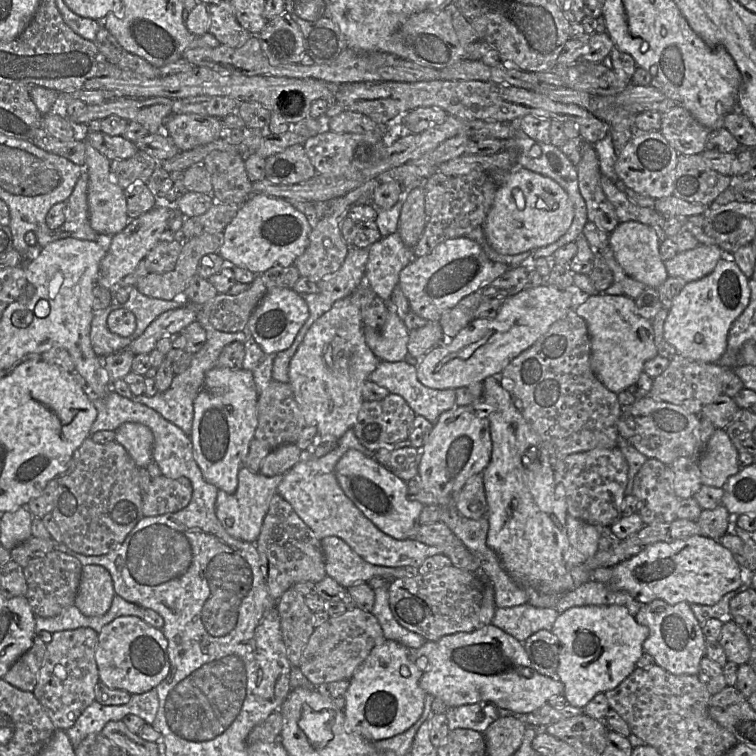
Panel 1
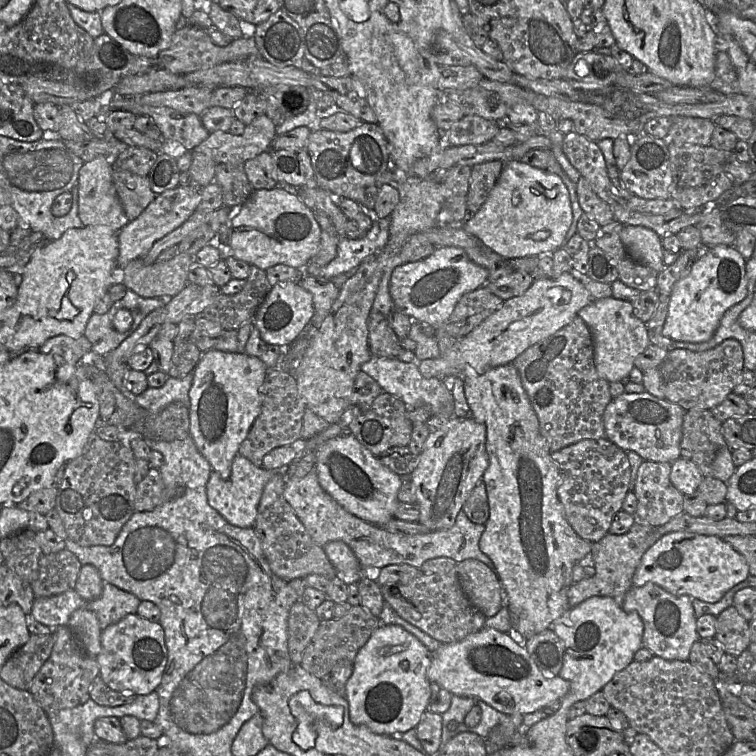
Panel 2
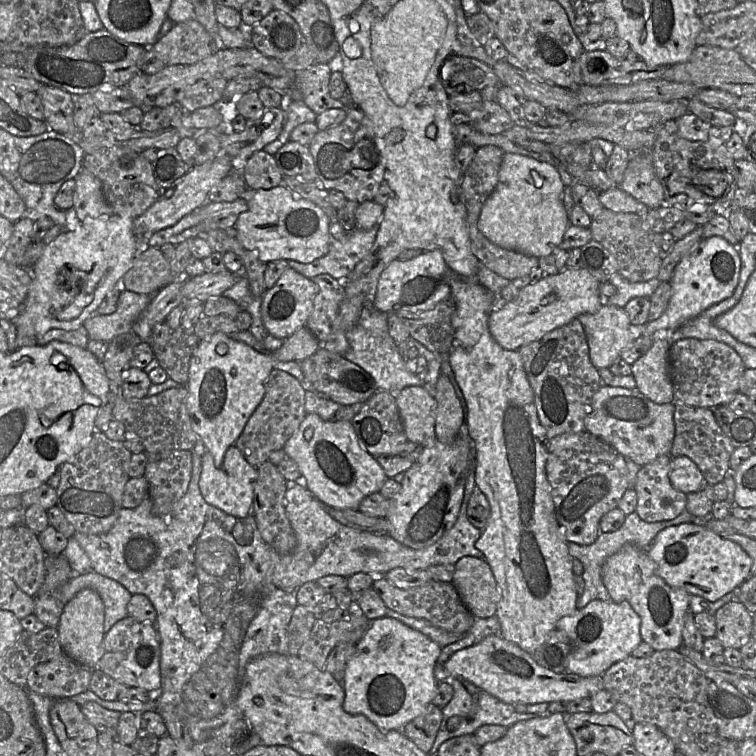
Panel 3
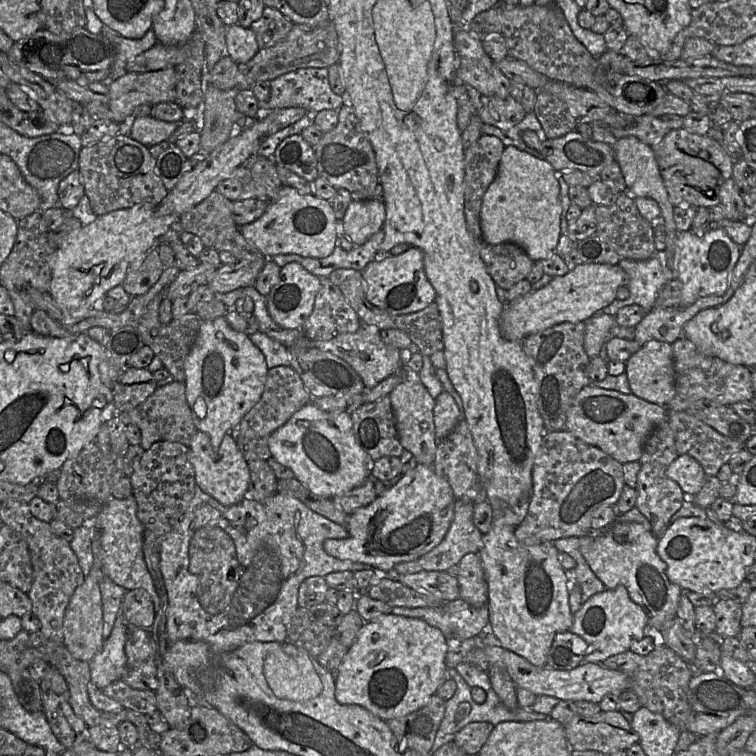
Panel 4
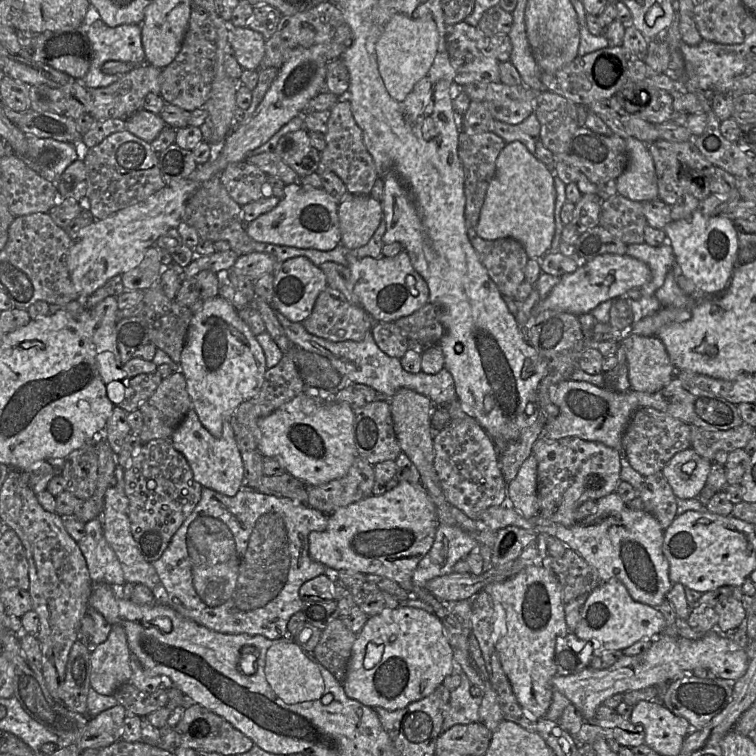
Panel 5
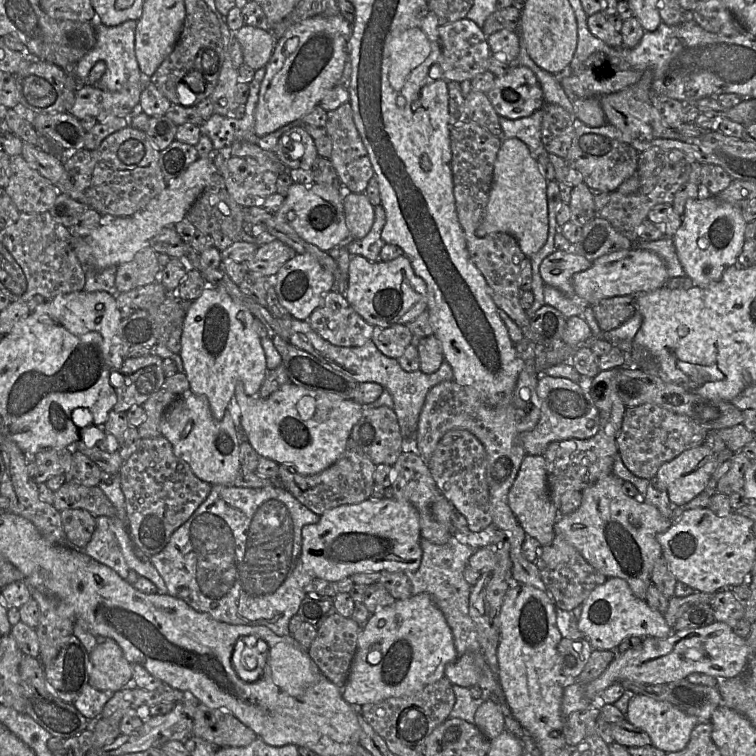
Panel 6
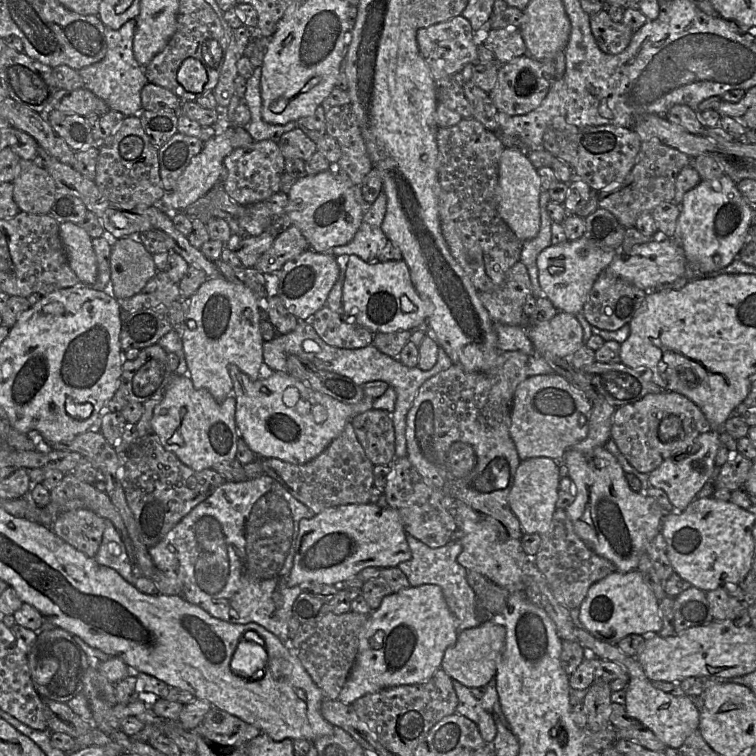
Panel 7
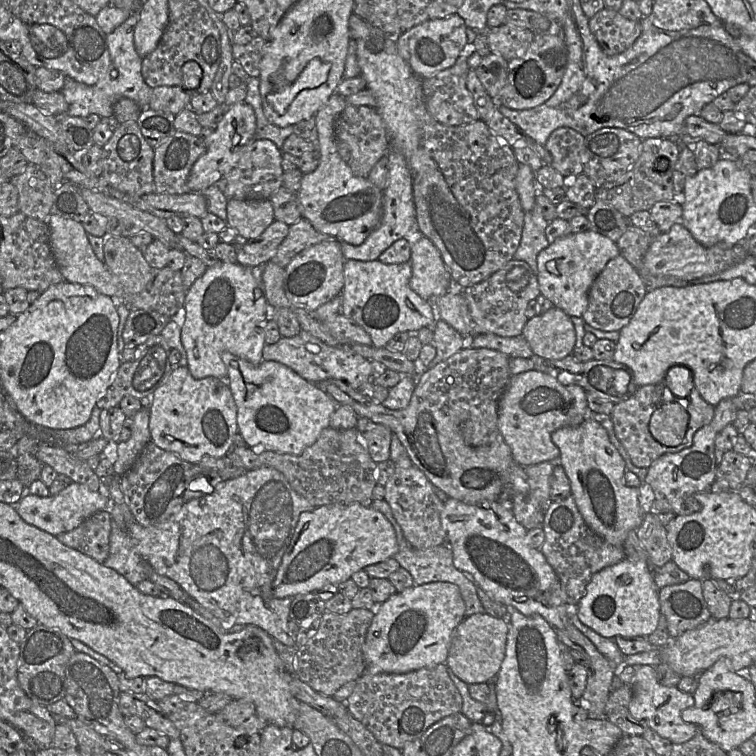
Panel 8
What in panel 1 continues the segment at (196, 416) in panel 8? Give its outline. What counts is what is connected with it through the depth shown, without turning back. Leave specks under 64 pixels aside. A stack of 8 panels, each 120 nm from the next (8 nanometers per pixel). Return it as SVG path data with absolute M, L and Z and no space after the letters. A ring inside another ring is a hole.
M242 466L238 472L236 491L232 494L223 490L218 490L217 492L215 513L225 531L230 536L241 541L256 543L271 499L277 493L278 485L283 478L283 474L264 476Z

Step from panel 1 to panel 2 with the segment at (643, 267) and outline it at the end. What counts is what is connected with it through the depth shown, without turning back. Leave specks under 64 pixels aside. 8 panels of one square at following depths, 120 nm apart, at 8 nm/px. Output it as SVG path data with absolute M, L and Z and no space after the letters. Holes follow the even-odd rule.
M625 225L620 234L628 254L637 262L657 271L665 267L661 237L643 226Z

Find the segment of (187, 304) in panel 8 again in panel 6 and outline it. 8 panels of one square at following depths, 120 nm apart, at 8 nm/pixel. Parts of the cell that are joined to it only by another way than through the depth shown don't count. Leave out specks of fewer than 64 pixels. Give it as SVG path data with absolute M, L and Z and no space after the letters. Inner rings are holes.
M209 285L205 286L201 295L192 301L186 311L180 352L184 373L189 381L192 392L207 397L212 415L216 420L223 418L234 396L235 385L238 381L243 382L247 395L259 396L267 367L261 338L254 330L254 319L255 317L249 310L235 302L224 290Z

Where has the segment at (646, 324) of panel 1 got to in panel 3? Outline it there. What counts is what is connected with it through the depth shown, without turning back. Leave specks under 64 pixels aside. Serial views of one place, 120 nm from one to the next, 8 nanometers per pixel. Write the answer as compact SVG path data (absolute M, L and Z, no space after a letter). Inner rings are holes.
M604 303L592 314L577 317L583 325L588 346L590 361L595 368L610 368L621 361L621 352L632 341L632 325L624 308Z

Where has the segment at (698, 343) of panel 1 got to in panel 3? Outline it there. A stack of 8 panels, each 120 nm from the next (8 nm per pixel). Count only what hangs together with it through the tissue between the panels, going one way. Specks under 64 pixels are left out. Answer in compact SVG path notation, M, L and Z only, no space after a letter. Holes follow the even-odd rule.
M719 236L703 239L696 248L692 248L676 266L670 280L672 294L665 312L655 321L648 322L643 336L651 336L660 330L676 330L696 318L711 306L731 297L739 283L741 259L738 247Z

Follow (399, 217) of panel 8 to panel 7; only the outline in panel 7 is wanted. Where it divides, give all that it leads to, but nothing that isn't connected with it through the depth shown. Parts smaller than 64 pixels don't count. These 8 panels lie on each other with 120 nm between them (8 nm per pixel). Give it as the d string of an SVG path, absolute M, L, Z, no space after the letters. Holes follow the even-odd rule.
M384 190L372 203L366 203L366 210L360 227L353 239L341 246L333 247L334 256L356 255L366 263L379 262L378 257L388 242L382 231L387 211L387 197Z

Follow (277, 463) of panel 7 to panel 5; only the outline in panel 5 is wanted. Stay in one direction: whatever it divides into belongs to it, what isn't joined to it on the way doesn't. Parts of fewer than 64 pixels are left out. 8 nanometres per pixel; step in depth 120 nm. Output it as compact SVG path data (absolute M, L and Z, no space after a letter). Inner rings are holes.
M358 455L347 474L342 478L334 479L318 486L306 485L308 493L307 505L330 515L341 507L348 506L372 495L374 481L374 466Z

